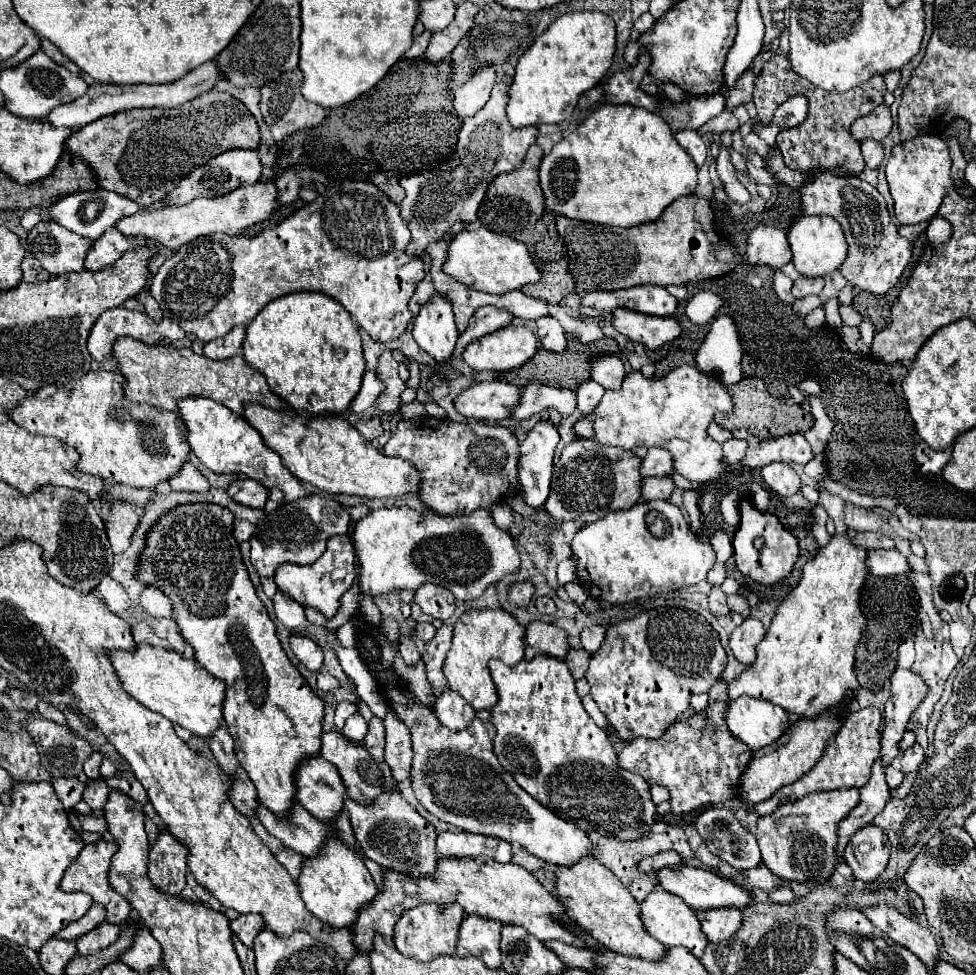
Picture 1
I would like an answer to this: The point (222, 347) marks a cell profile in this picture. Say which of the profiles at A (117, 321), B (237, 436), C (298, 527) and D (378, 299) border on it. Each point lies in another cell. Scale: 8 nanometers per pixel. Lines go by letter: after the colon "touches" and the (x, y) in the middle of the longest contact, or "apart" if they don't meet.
A: apart
B: apart
C: apart
D: touches (225, 334)

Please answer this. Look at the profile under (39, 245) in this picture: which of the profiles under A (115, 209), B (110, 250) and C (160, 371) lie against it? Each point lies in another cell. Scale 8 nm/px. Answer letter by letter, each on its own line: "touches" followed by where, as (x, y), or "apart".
A: touches (72, 230)
B: touches (86, 255)
C: apart

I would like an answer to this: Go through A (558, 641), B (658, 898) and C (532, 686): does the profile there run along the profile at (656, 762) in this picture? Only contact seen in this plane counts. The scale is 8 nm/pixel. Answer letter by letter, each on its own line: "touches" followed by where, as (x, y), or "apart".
A: apart
B: apart
C: touches (631, 771)

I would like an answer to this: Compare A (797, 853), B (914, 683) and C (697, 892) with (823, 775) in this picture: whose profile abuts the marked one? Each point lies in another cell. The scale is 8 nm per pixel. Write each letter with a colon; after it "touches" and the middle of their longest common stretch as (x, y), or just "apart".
A: touches (807, 794)
B: touches (880, 745)
C: apart

